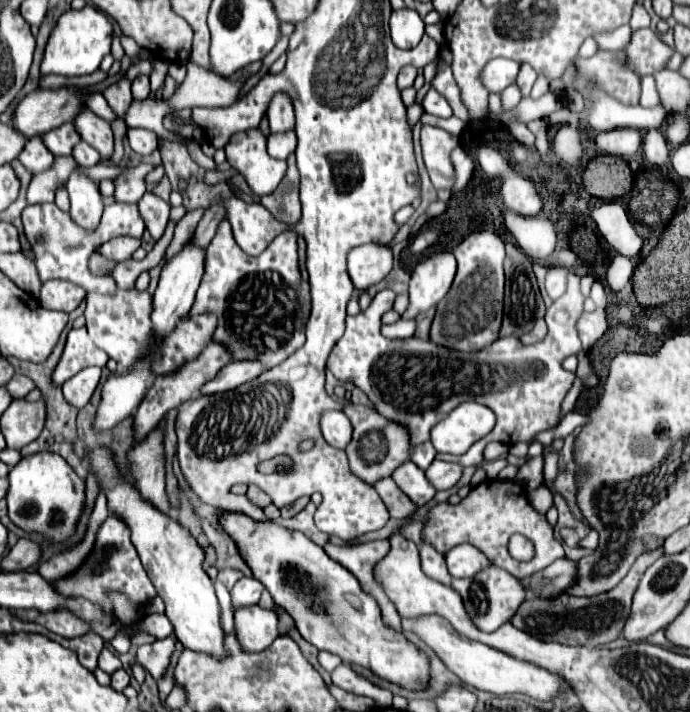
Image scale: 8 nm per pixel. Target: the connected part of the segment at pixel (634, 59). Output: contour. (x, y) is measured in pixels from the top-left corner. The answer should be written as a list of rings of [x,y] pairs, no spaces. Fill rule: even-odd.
[[[651,28],[635,30],[631,42],[625,46],[625,66],[635,74],[653,74],[655,70],[665,68],[665,62],[671,58],[673,50],[661,42],[661,38]]]

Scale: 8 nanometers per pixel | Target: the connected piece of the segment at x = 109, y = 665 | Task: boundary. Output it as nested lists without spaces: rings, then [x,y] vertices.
[[[103,648],[101,654],[99,654],[99,668],[105,670],[107,674],[113,674],[117,668],[121,668],[121,660],[113,652]]]

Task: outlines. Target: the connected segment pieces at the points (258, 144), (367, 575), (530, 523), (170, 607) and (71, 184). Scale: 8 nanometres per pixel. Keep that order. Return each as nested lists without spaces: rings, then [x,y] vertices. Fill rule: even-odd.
[[[259,130],[239,132],[224,148],[227,162],[243,174],[255,196],[271,194],[287,172],[287,162],[273,160],[265,150],[265,136]]]
[[[375,540],[375,542],[367,542],[367,544],[357,544],[357,546],[325,544],[323,548],[333,560],[341,562],[341,566],[345,566],[349,572],[353,572],[357,576],[357,580],[365,592],[369,592],[371,596],[377,598],[385,622],[391,628],[401,630],[401,618],[399,618],[393,602],[389,602],[385,590],[381,590],[381,586],[377,586],[377,580],[375,580],[375,566],[389,552],[389,540]]]
[[[487,480],[475,486],[475,490],[469,492],[467,498],[461,500],[461,504],[437,504],[429,512],[429,522],[423,530],[423,540],[431,542],[439,552],[447,552],[457,544],[473,544],[479,548],[495,566],[511,572],[515,578],[525,582],[525,578],[531,578],[533,574],[545,570],[545,566],[553,564],[557,558],[565,558],[563,546],[553,536],[553,526],[545,518],[545,514],[539,514],[527,500],[525,490],[521,490],[521,484],[517,482],[503,482],[503,480]],[[513,534],[523,534],[529,538],[535,546],[535,556],[529,562],[517,562],[507,554],[507,544]]]
[[[95,448],[93,452],[85,454],[83,458],[89,462],[89,468],[97,476],[101,490],[105,490],[109,510],[119,514],[131,528],[131,534],[133,534],[131,540],[139,552],[143,568],[147,570],[157,594],[163,598],[163,602],[167,606],[165,614],[175,626],[177,640],[187,650],[203,652],[213,658],[227,658],[225,630],[221,626],[221,606],[215,596],[211,578],[201,568],[203,550],[199,548],[199,544],[189,536],[189,532],[183,526],[179,526],[179,522],[175,522],[173,518],[161,514],[153,506],[149,506],[133,486],[121,482],[113,488],[105,488],[107,480],[117,478],[117,468],[115,468],[115,464],[111,460],[111,452],[107,448]]]
[[[75,166],[65,188],[71,198],[71,218],[79,226],[95,228],[103,214],[103,198],[99,186],[81,170],[81,166]]]

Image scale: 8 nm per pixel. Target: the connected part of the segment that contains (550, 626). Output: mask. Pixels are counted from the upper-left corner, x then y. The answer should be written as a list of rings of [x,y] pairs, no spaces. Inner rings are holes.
[[[661,548],[651,554],[641,554],[637,562],[631,566],[629,574],[607,594],[591,596],[591,598],[575,598],[575,596],[559,596],[555,600],[541,600],[537,596],[527,596],[519,606],[517,614],[511,618],[511,624],[531,636],[545,642],[563,642],[573,646],[601,646],[613,642],[621,636],[621,628],[631,612],[631,598],[637,590],[641,574],[661,556]]]

